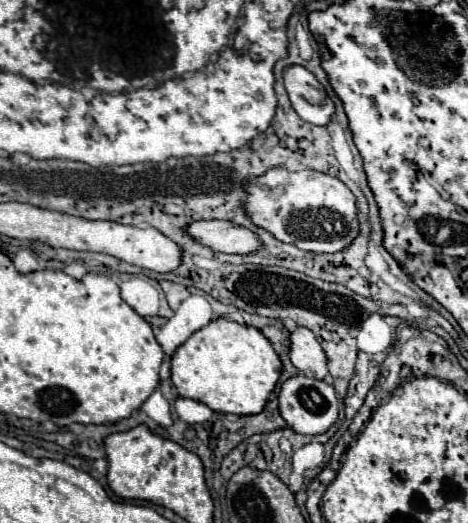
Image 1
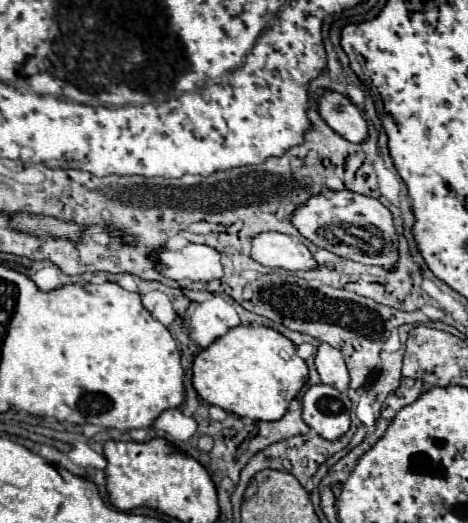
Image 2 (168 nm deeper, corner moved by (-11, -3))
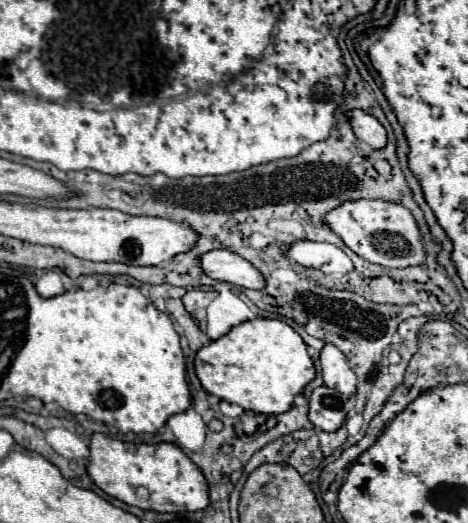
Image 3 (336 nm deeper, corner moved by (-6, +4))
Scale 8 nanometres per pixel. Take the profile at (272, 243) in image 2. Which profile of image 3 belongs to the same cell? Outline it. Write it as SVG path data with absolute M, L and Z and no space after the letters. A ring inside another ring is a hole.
M306 239L296 241L290 245L286 257L304 267L314 267L324 273L350 273L354 269L352 259L332 243L314 243Z

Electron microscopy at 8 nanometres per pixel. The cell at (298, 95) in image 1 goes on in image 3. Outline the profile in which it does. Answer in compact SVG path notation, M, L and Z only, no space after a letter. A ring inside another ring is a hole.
M354 109L354 111L350 111L350 123L352 123L352 129L360 141L368 143L372 149L384 149L386 147L388 135L376 117L368 115L366 111Z

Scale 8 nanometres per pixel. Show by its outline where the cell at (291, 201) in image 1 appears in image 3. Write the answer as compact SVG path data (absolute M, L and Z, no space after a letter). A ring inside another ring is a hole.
M360 199L360 201L348 201L336 207L326 215L326 223L338 233L344 243L364 257L370 263L378 263L384 267L412 267L412 265L422 265L426 261L426 249L422 243L422 233L412 217L412 213L390 201L380 201L380 199Z

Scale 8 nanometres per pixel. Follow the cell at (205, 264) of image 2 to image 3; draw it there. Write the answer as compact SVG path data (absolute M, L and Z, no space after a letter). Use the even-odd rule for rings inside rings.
M220 249L220 251L210 251L202 257L202 267L208 277L216 281L226 281L244 289L254 289L260 291L266 287L264 275L246 259L240 255Z

